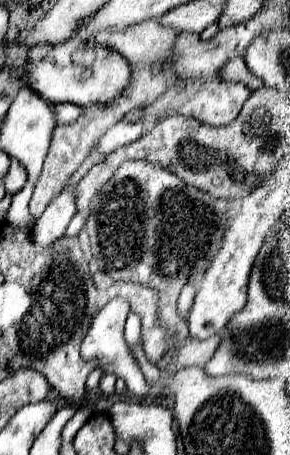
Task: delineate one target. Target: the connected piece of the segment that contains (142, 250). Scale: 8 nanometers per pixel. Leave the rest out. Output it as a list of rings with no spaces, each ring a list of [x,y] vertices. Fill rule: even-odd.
[[[129,160],[129,162],[123,162],[123,164],[121,164],[121,168],[115,172],[115,176],[97,192],[95,200],[91,202],[91,208],[93,208],[93,210],[91,210],[89,218],[87,218],[87,234],[89,234],[89,238],[91,238],[91,250],[93,250],[93,254],[101,254],[101,252],[103,252],[103,258],[113,260],[111,266],[109,266],[109,272],[115,272],[115,274],[117,274],[117,276],[115,276],[117,280],[137,282],[137,284],[141,284],[141,286],[149,286],[149,288],[157,290],[157,294],[159,294],[159,312],[157,312],[159,324],[161,324],[163,328],[167,328],[169,332],[177,332],[177,330],[181,330],[181,326],[179,326],[179,318],[177,318],[177,312],[175,312],[175,302],[177,302],[177,298],[179,298],[181,288],[187,284],[195,262],[197,262],[203,254],[209,254],[209,250],[211,250],[211,240],[213,240],[213,238],[215,238],[215,252],[219,250],[219,244],[221,244],[221,238],[223,238],[223,230],[225,230],[225,222],[227,222],[227,206],[229,206],[227,202],[217,200],[217,198],[213,198],[211,194],[203,192],[203,190],[197,190],[197,188],[193,188],[193,186],[187,186],[187,184],[185,184],[183,180],[179,180],[173,172],[169,172],[169,170],[165,170],[165,168],[157,166],[157,164],[151,164],[151,162],[147,162],[147,160]]]

